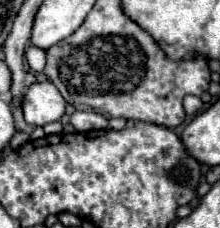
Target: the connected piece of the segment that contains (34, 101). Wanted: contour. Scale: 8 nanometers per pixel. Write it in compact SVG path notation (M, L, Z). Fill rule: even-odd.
M50 80L34 82L26 90L22 100L24 120L30 126L44 126L48 122L60 120L60 116L64 114L64 108L66 108L66 100Z

